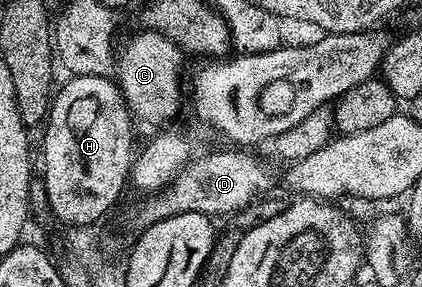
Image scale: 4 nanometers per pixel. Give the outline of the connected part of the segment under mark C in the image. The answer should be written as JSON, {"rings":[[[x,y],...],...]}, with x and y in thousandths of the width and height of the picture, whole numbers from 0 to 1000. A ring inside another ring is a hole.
{"rings":[[[341,98],[339,115],[320,115],[277,185],[277,293],[291,321],[313,411],[351,422],[367,443],[386,443],[424,394],[434,352],[438,366],[438,310],[424,251],[434,240],[436,188],[389,115],[370,115],[365,101]]]}

